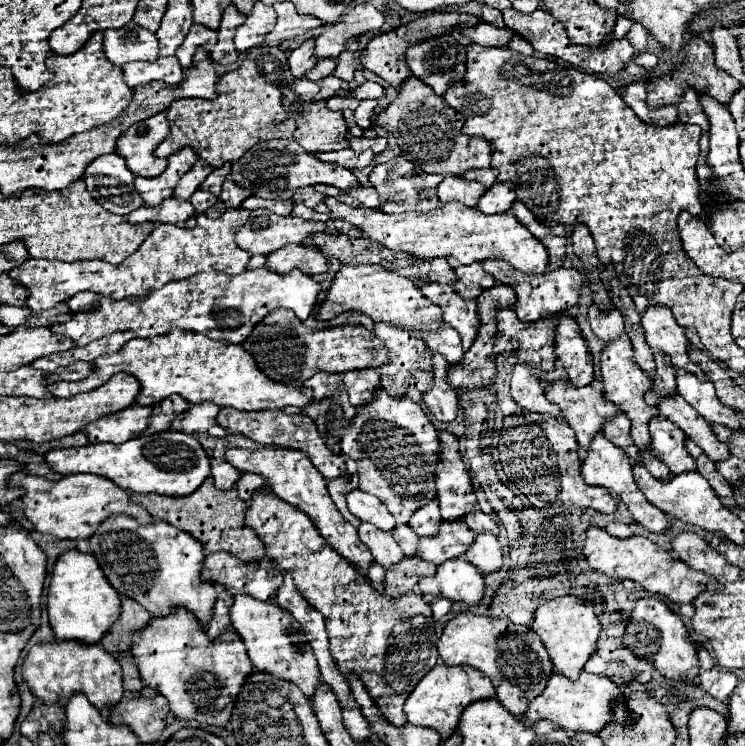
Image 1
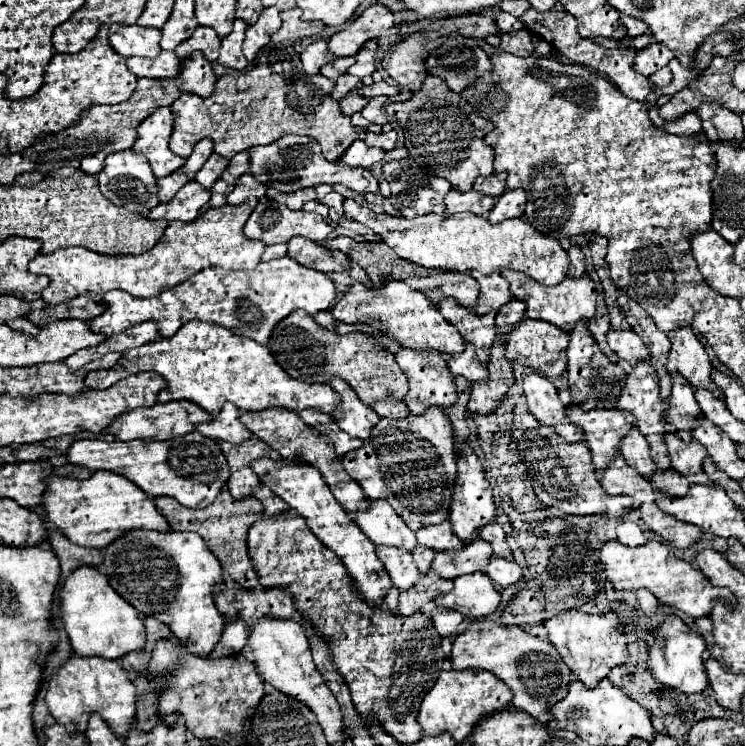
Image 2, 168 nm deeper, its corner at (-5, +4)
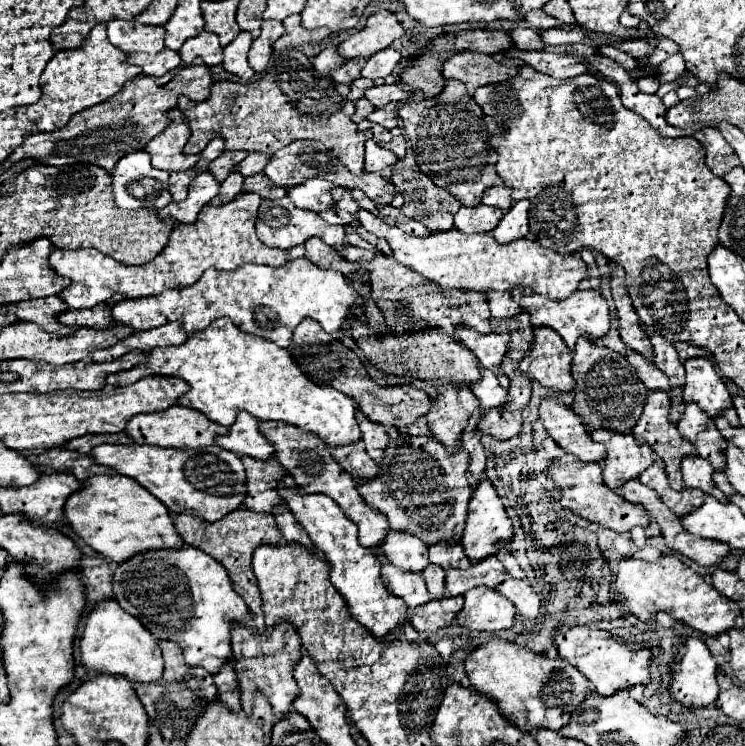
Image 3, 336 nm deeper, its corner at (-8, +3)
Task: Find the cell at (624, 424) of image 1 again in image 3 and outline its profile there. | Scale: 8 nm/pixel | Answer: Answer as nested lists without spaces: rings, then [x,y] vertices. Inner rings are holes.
[[[660,459],[654,461],[638,479],[644,485],[652,487],[654,491],[658,491],[658,495],[664,495],[664,491],[668,489],[668,479],[666,479],[666,471],[664,471],[664,463]]]

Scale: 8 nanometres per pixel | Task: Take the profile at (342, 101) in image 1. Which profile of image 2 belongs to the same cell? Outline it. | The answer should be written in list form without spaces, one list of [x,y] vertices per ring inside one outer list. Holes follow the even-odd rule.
[[[347,94],[339,104],[341,104],[341,112],[345,114],[345,116],[351,116],[351,114],[355,114],[355,112],[361,112],[365,106],[367,106],[367,98],[363,98],[363,96],[359,96],[359,94]]]

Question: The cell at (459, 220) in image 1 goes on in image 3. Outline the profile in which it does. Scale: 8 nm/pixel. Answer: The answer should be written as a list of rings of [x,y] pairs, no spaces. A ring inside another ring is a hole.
[[[360,209],[356,215],[366,231],[374,233],[376,237],[384,237],[390,243],[398,263],[418,271],[440,287],[458,287],[468,291],[510,291],[514,285],[526,285],[540,295],[548,295],[550,299],[564,299],[570,297],[578,289],[578,283],[586,277],[586,265],[582,259],[574,257],[572,253],[560,255],[546,249],[536,239],[522,237],[502,245],[492,237],[492,233],[462,233],[458,229],[414,237],[396,225],[384,223],[370,211]]]

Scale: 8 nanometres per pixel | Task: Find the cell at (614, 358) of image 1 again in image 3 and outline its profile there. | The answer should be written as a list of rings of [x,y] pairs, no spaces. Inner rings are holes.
[[[662,389],[648,391],[646,401],[644,401],[644,411],[642,411],[640,419],[636,421],[632,433],[636,433],[636,437],[644,439],[654,449],[654,453],[664,461],[670,487],[672,489],[682,489],[684,483],[682,483],[682,473],[680,473],[680,461],[682,461],[684,455],[694,455],[696,453],[696,447],[692,443],[684,441],[684,437],[678,433],[676,423],[672,423],[668,419],[668,407],[670,407],[670,397],[668,397],[666,391],[662,391]]]

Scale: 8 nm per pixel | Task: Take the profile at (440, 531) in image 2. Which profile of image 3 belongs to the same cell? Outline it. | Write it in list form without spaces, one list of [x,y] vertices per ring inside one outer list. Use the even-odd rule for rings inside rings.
[[[440,541],[436,545],[430,545],[428,559],[430,559],[430,563],[440,565],[442,569],[452,569],[452,567],[466,569],[470,565],[470,559],[466,557],[462,545],[454,543],[454,541]]]

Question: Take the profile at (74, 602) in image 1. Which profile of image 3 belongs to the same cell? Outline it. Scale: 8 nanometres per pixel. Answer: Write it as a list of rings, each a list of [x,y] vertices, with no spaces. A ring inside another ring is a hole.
[[[102,599],[88,613],[84,631],[80,637],[80,659],[82,665],[92,671],[104,671],[112,675],[124,675],[130,681],[150,683],[156,681],[164,671],[162,653],[154,635],[140,625],[136,617],[120,609],[116,599]]]

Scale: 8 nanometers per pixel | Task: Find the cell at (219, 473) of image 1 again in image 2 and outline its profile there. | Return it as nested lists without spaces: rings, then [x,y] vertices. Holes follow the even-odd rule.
[[[241,468],[241,472],[231,472],[227,488],[235,500],[245,500],[255,488],[259,488],[259,478],[255,472],[251,472],[251,468]]]

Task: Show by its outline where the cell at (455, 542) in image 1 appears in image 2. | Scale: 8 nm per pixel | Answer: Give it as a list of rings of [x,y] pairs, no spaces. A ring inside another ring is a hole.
[[[475,540],[465,544],[457,552],[437,552],[433,560],[433,570],[445,578],[455,580],[457,576],[485,572],[485,564],[493,558],[493,548],[485,540]]]

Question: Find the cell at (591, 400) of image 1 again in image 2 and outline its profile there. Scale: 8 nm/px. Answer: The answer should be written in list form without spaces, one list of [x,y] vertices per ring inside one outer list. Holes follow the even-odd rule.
[[[581,406],[567,408],[569,420],[585,432],[585,442],[593,454],[595,470],[603,472],[615,460],[621,440],[635,428],[635,418],[623,410],[583,410]]]

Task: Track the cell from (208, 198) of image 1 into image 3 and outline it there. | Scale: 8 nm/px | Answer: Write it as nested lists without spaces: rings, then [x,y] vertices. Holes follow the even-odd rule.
[[[232,172],[220,183],[220,193],[210,201],[210,205],[222,205],[222,203],[228,203],[230,199],[234,199],[234,195],[238,195],[242,191],[242,181],[244,181],[244,177],[240,173]]]

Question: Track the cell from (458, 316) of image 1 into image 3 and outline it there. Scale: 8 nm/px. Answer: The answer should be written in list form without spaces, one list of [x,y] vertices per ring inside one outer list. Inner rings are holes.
[[[458,325],[454,329],[454,337],[458,341],[462,341],[478,357],[482,367],[490,369],[498,377],[498,381],[504,389],[508,387],[508,377],[500,369],[500,363],[502,363],[502,357],[506,353],[506,345],[508,345],[508,333],[492,331],[492,333],[482,335],[468,325]]]

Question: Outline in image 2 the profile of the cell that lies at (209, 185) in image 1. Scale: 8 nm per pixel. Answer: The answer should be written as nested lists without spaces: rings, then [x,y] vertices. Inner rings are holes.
[[[239,152],[231,158],[229,166],[223,172],[223,180],[225,182],[235,182],[239,176],[243,176],[245,172],[249,172],[249,152]]]

